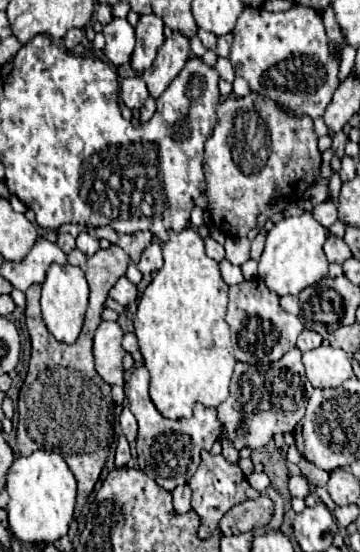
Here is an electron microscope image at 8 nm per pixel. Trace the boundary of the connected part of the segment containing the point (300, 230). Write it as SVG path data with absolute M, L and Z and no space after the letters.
M308 211L294 217L284 217L268 231L266 247L258 261L258 277L278 295L298 295L304 287L318 283L328 275L328 261L322 251L326 233L328 231Z

